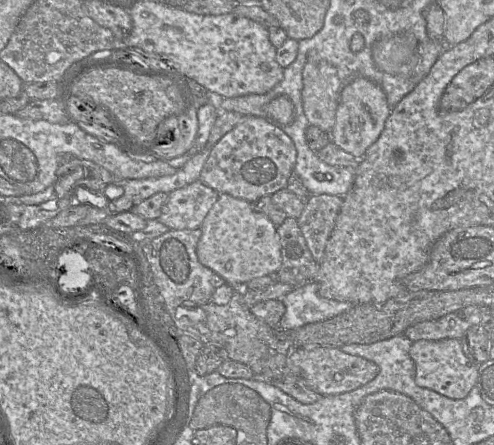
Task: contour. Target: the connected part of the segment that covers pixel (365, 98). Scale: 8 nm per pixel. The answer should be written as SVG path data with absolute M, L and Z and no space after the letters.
M364 77L346 82L340 94L335 124L330 131L331 141L356 159L362 158L380 136L391 109L384 90L377 83Z

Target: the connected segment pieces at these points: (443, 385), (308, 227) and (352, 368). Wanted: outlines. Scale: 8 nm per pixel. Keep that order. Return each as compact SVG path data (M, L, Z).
M460 339L418 340L410 348L415 363L415 383L445 397L464 399L478 380L478 365L472 362L462 349Z
M310 195L297 218L307 246L318 264L324 258L325 247L334 229L342 201L343 197L337 195Z
M336 347L294 348L290 353L290 364L292 372L296 371L321 396L351 392L366 385L379 373L375 363Z

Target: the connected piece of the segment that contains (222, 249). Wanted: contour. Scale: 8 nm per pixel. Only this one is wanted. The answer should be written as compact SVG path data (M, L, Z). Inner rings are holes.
M221 193L207 213L196 253L200 263L234 287L245 287L253 278L273 276L282 264L277 227L263 213L253 210L251 203Z

